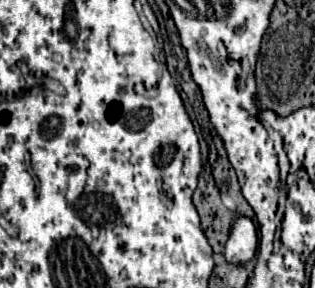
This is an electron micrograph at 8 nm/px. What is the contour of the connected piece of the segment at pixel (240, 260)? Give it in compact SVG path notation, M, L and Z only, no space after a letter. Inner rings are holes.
M238 216L232 222L230 236L228 236L226 246L224 246L224 258L226 258L226 262L232 262L232 264L244 264L244 262L248 262L254 256L256 246L258 246L256 226L252 224L250 218Z

